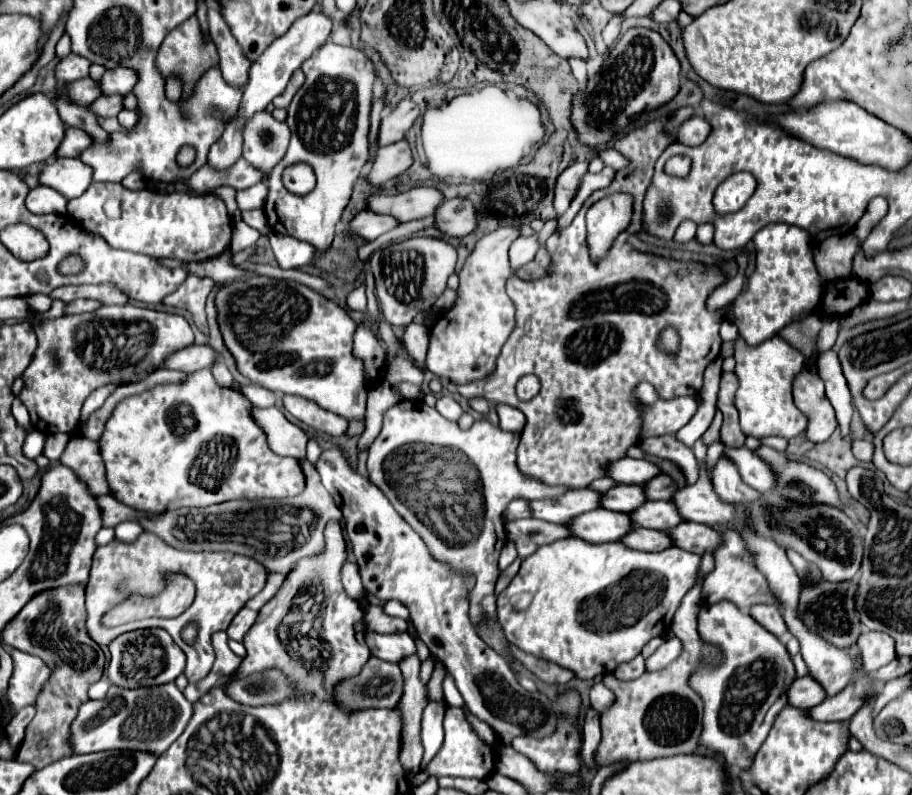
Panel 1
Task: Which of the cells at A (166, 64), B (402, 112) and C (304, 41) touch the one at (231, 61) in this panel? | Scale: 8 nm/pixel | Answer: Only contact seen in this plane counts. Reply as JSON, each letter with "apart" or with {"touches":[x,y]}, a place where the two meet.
{"A":{"touches":[216,50]},"B":"apart","C":{"touches":[248,75]}}

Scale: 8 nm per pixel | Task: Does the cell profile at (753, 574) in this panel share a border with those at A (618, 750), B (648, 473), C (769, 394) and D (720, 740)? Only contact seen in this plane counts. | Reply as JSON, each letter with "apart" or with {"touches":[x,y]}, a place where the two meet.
{"A":{"touches":[705,577]},"B":"apart","C":"apart","D":{"touches":[730,601]}}

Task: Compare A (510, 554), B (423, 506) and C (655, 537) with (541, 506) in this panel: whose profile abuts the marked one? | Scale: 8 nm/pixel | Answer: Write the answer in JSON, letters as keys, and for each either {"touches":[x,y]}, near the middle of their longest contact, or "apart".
{"A":"apart","B":{"touches":[550,498]},"C":"apart"}

